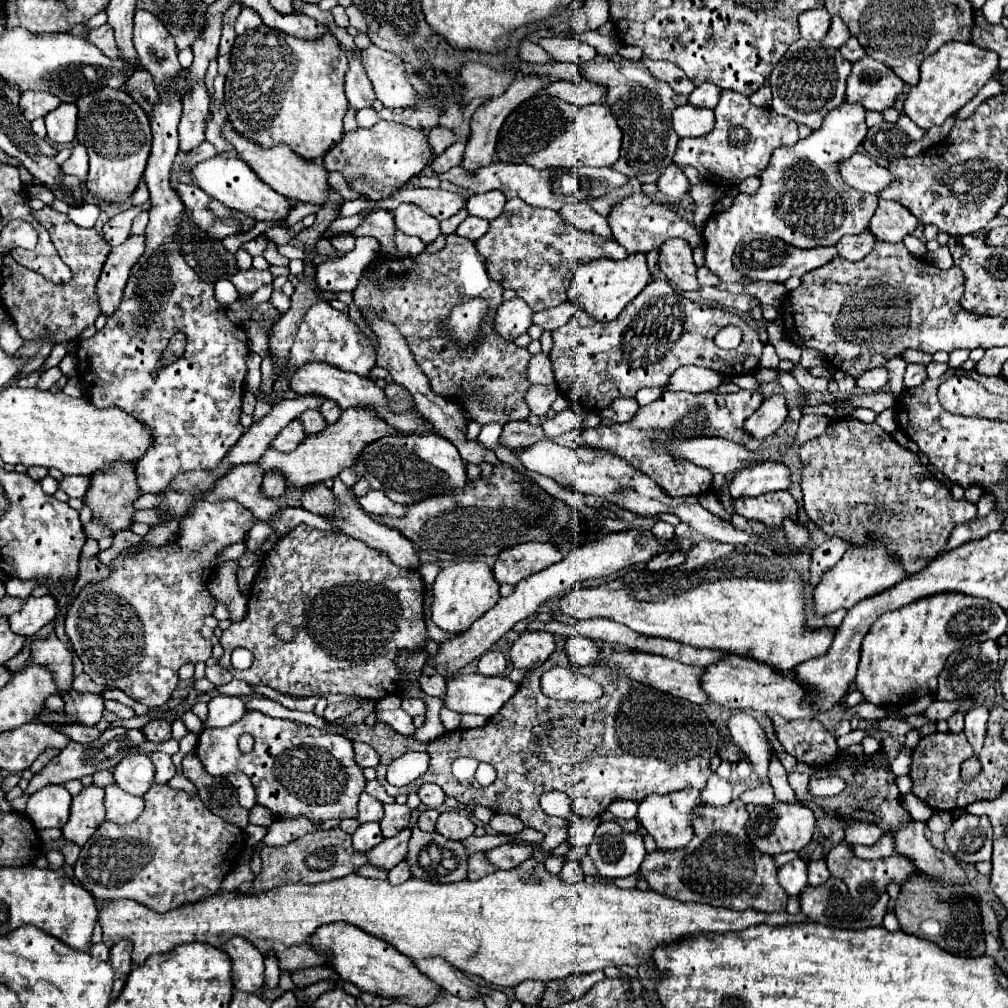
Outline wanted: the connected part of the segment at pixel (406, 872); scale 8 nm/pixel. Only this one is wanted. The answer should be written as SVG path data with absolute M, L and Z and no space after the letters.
M401 861L397 867L393 867L393 869L389 871L387 881L389 881L391 885L399 885L399 883L405 883L407 879L411 879L411 877L413 877L413 875L411 875L411 867L409 867L409 863Z

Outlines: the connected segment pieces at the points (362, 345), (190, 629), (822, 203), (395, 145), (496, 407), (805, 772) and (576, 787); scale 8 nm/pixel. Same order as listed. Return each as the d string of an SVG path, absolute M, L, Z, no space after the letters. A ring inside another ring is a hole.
M317 301L305 313L293 343L293 353L289 357L291 367L301 367L311 361L325 361L337 369L365 377L375 367L375 345L367 335L361 333L361 329L349 319L347 313L333 309L327 301Z
M201 501L185 517L185 521L181 521L179 539L175 543L161 547L141 547L139 543L137 553L131 555L129 549L123 549L109 563L111 573L97 583L85 585L67 609L65 633L71 639L75 653L83 661L85 673L95 683L121 689L131 699L147 705L149 709L165 705L179 683L179 667L185 663L205 663L211 657L213 645L201 635L201 627L203 619L215 611L217 601L211 597L207 581L211 571L217 567L217 555L227 545L243 541L253 525L253 513L241 507L237 501Z
M845 101L841 107L827 113L821 129L799 139L791 147L775 149L769 167L759 175L759 189L753 195L735 195L733 205L727 211L713 213L705 221L701 231L705 267L721 281L739 283L743 275L733 267L733 253L747 233L771 235L797 249L813 249L835 245L843 235L867 231L869 219L877 209L877 197L851 189L837 171L841 161L857 151L865 135L865 109Z
M379 121L369 129L355 129L345 133L341 143L325 155L323 167L327 171L339 171L347 179L349 187L371 201L381 201L399 191L411 177L417 177L425 165L429 165L433 149L427 143L423 129L405 127L393 121Z
M453 233L447 235L445 249L435 255L421 253L399 261L375 259L363 273L359 287L353 291L353 299L361 311L371 307L377 315L381 315L381 319L391 321L397 329L401 329L433 391L445 397L457 395L473 421L479 425L527 421L530 409L525 405L523 397L531 387L527 379L531 353L527 348L517 347L513 341L507 341L493 331L493 311L503 303L503 287L487 277L485 261L481 261L481 255L469 239L461 239ZM467 277L477 277L481 281L465 281ZM473 297L485 297L489 301L489 313L487 319L483 319L479 331L481 337L477 343L466 347L449 342L442 328L443 320L447 319L449 311L457 303ZM441 351L447 355L438 355Z
M885 737L881 741L881 749L879 753L883 755L883 765L875 765L869 757L835 757L831 759L829 763L823 763L823 765L807 765L803 761L797 763L795 771L789 773L789 783L791 787L795 789L795 795L797 795L797 801L801 805L807 805L809 801L813 801L815 805L819 805L827 817L825 819L817 819L817 827L819 827L819 835L829 841L829 843L841 843L845 839L845 831L843 827L839 825L841 821L867 821L867 823L875 823L881 831L899 831L903 829L909 821L911 821L911 815L903 809L901 805L901 793L897 789L897 783L895 783L895 773L891 771L891 763L893 759L901 753L901 747L903 743L899 743L895 737ZM827 775L839 775L843 777L845 781L845 789L835 795L835 797L827 797L827 799L815 799L809 795L809 779L811 777L827 777Z
M555 651L547 659L547 663L541 665L541 669L527 673L517 689L517 695L513 695L513 699L509 699L509 703L505 703L505 707L501 707L501 711L493 719L489 719L485 727L447 731L429 743L415 741L411 735L401 735L395 729L391 729L387 723L381 723L381 721L375 721L373 727L367 727L365 721L355 723L355 725L345 725L345 723L333 721L329 725L339 727L339 731L345 737L349 737L351 741L369 743L379 753L379 765L375 767L377 781L385 787L385 791L389 795L393 795L393 797L411 795L411 793L417 793L417 789L421 785L435 783L445 791L447 797L455 797L463 805L483 805L483 807L489 807L493 813L509 813L509 815L519 817L525 827L537 829L545 835L545 839L541 843L541 849L545 849L545 851L553 851L559 843L563 843L567 839L567 827L569 827L567 819L549 817L543 813L537 799L545 791L567 793L575 815L587 817L587 819L597 819L597 817L601 817L601 813L605 813L609 803L613 803L617 799L629 799L629 801L641 803L645 797L649 797L653 793L667 795L667 793L675 793L675 791L681 791L687 787L695 787L695 789L705 787L705 783L711 775L709 761L715 755L717 743L719 743L719 731L705 717L705 711L699 705L689 703L679 697L673 697L669 693L657 691L643 683L637 683L627 675L613 675L613 671L609 667L599 667L599 665L587 667L579 673L583 673L603 685L601 699L597 699L593 703L573 703L573 701L549 699L541 693L539 679L551 667L571 667L565 651ZM411 751L423 751L429 755L427 773L423 773L419 779L415 779L413 783L409 783L405 787L389 785L385 781L385 771L387 771L389 763L405 753L411 753ZM463 755L475 757L477 761L491 763L497 771L495 783L491 783L489 787L481 787L477 783L459 783L451 775L451 763Z

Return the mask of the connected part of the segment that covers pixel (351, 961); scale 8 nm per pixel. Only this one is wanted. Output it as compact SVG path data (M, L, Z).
M345 923L323 925L311 937L311 945L315 945L315 949L319 949L319 951L329 953L331 967L339 973L339 977L343 981L357 985L365 993L403 1001L413 1007L425 1007L425 1005L437 1001L437 995L441 995L439 985L433 983L427 975L423 975L407 955L399 953L393 945L389 945L353 925L345 925Z

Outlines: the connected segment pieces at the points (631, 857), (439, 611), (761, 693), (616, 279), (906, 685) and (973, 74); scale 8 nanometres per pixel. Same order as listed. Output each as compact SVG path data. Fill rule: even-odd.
M613 821L601 823L597 827L597 835L601 835L601 837L593 839L593 843L589 845L589 857L593 859L593 863L601 875L605 875L605 877L627 877L627 875L633 875L639 871L639 867L647 855L645 847L643 847L643 835L621 831L619 825Z
M461 561L439 571L433 583L433 623L449 635L459 635L467 631L473 621L495 607L499 599L499 583L495 581L491 569L481 561Z
M729 655L727 659L719 661L717 665L705 667L705 677L701 677L701 685L705 687L705 693L711 697L711 701L715 701L723 707L729 707L729 709L755 709L761 713L773 711L789 721L817 717L813 707L803 705L805 691L801 689L801 685L777 675L769 665L757 663L747 657Z
M629 255L623 261L597 259L593 263L587 263L585 267L577 267L567 295L571 303L575 303L581 311L585 311L595 321L609 323L617 319L617 315L621 315L621 311L643 291L649 279L651 275L647 271L645 255Z
M937 595L937 599L919 599L917 603L909 603L909 607L889 611L873 623L873 627L863 639L861 661L855 677L855 691L859 691L865 701L883 707L907 705L923 695L937 695L937 677L943 671L947 657L963 645L999 639L1005 633L1005 627L1007 615L1005 611L1001 611L1001 607L989 603L987 599L965 599L965 595Z
M947 43L937 55L931 55L921 63L921 79L909 89L903 101L903 113L923 131L943 125L947 117L955 115L977 95L977 91L993 77L995 69L997 55L993 55L993 51L981 51L971 43Z

